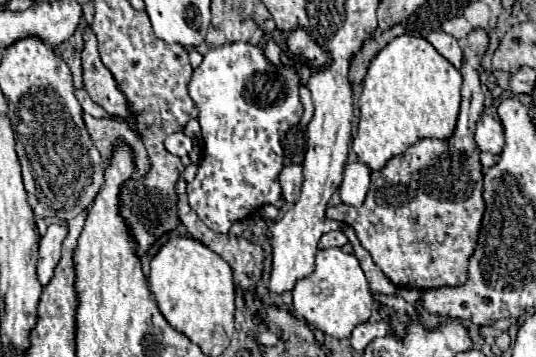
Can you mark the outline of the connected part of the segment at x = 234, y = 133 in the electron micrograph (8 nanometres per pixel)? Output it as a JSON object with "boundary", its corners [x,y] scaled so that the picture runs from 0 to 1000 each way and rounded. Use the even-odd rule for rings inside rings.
{"boundary":[[[435,118],[405,129],[382,146],[375,185],[360,196],[356,230],[349,235],[353,269],[371,303],[371,347],[379,364],[379,454],[356,515],[349,515],[353,577],[368,605],[409,655],[424,655],[435,622],[461,611],[468,594],[494,571],[513,571],[524,555],[521,482],[528,471],[524,381],[547,359],[565,319],[558,280],[562,218],[550,185],[509,185],[491,140],[465,118]]]}

